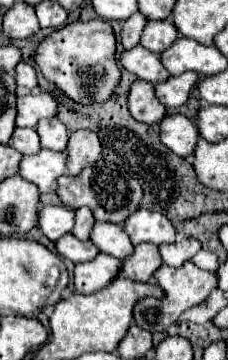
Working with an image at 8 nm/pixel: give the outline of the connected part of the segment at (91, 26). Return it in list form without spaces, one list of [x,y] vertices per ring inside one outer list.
[[[73,22],[51,32],[35,50],[39,72],[75,102],[105,102],[119,84],[121,72],[115,60],[115,36],[109,22]]]

